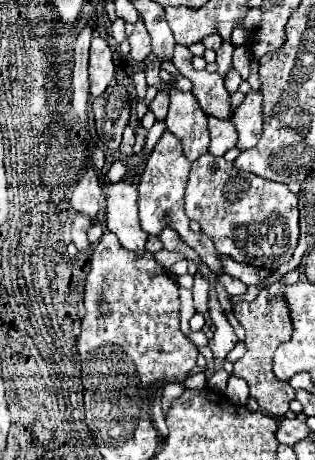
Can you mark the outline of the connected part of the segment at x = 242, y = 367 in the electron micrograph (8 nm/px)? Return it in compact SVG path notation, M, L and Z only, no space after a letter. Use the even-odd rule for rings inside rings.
M261 290L253 302L241 302L239 308L233 308L233 314L245 328L247 336L245 338L247 352L241 360L235 362L233 374L249 384L249 394L257 400L261 412L265 412L267 416L285 416L289 412L291 400L295 400L295 390L273 376L273 352L281 342L287 342L293 332L285 300L279 296L267 302L267 290Z

